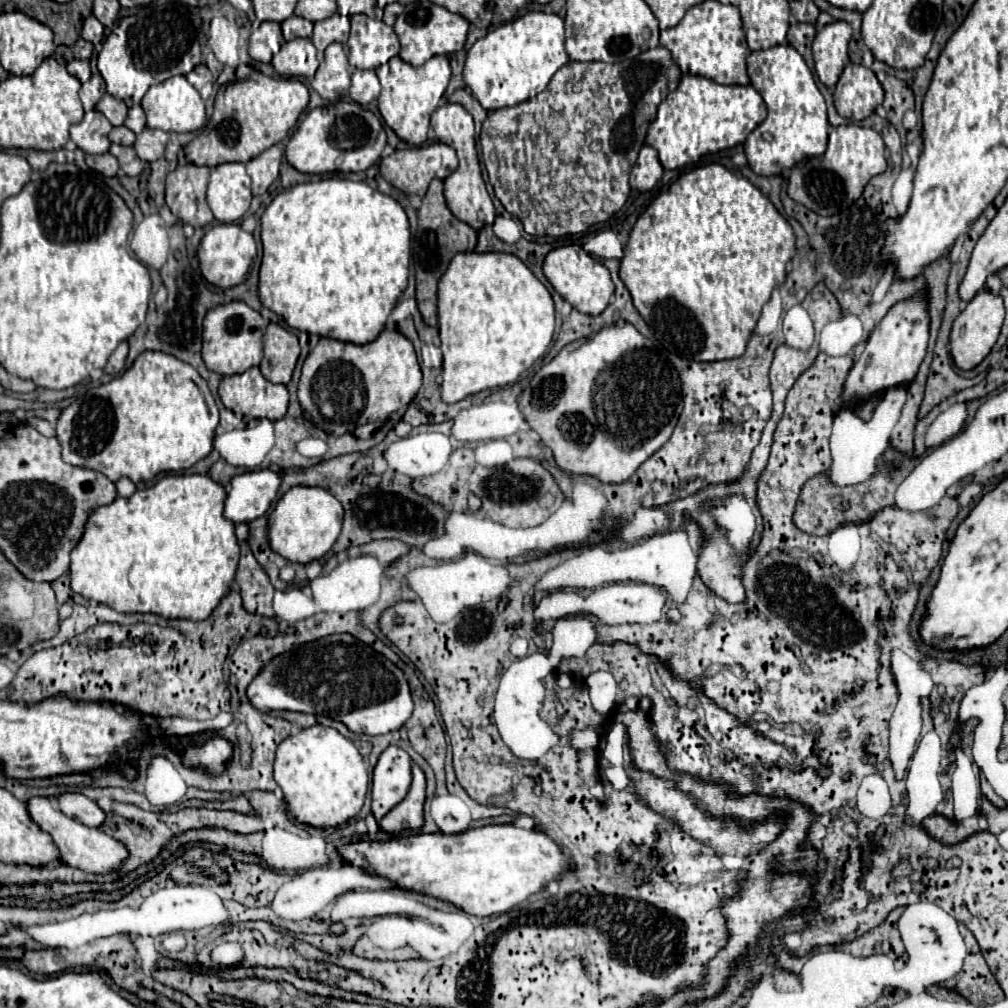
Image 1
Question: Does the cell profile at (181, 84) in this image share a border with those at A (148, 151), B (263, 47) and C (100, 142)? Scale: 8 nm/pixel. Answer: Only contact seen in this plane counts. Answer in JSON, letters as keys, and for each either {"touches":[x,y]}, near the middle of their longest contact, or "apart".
{"A":{"touches":[159,129]},"B":"apart","C":"apart"}

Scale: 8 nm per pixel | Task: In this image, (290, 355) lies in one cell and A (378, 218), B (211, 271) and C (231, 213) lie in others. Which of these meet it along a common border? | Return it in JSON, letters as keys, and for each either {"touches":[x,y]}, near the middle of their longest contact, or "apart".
{"A":{"touches":[288,328]},"B":"apart","C":"apart"}

